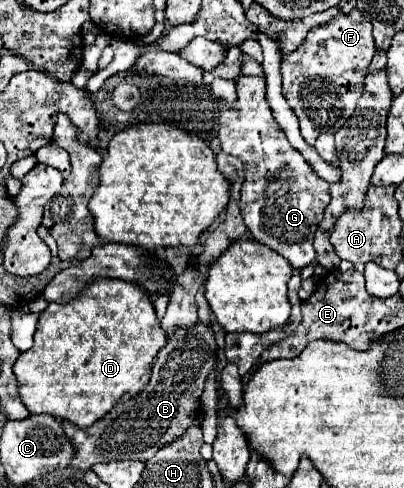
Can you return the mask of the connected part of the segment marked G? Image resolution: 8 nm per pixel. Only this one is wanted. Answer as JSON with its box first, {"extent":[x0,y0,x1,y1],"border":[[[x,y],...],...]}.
{"extent":[219,76,331,270],"border":[[[239,76],[235,86],[237,86],[237,102],[233,106],[221,104],[219,108],[219,140],[221,140],[221,150],[225,154],[237,156],[245,168],[245,182],[239,200],[243,222],[257,242],[285,256],[293,268],[297,270],[305,268],[315,260],[313,236],[319,222],[323,220],[321,210],[325,210],[327,204],[331,202],[329,184],[315,174],[315,170],[303,160],[303,156],[295,148],[291,148],[283,130],[275,122],[265,98],[265,80],[259,76]]]}

